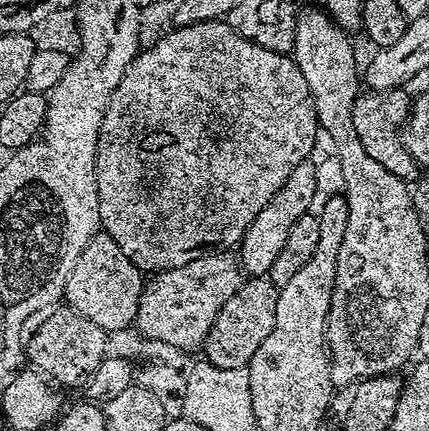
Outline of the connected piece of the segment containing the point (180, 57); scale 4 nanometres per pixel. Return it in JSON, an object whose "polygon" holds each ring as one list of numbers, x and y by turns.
{"polygon":[[210,20,209,22,201,22,200,24,190,24,184,28,172,27,157,43,144,47,136,56,135,61,128,66,125,74,121,78,121,82,117,86,117,90,113,90,113,98,109,98,109,106,105,110,105,118,101,118,101,126,99,127,99,137,97,138,97,154,95,155,95,177,97,178,97,194,99,195,99,218,101,221,102,231,109,233,113,238,113,242,117,242,117,246,121,246,121,250,125,250,125,254,129,254,129,258,144,273,154,274,156,272,164,272,170,268,177,266,185,266,189,262,193,262,200,250,207,250,210,244,219,244,215,246,235,246,243,239,245,230,249,230,249,226,257,218,257,214,261,214,265,202,269,202,269,198,273,198,273,194,277,194,277,190,281,190,283,183,289,178,289,174,293,174,293,166,297,166,303,160,308,159,315,148,315,139,321,136,319,127,319,116,315,112,313,106,313,98,309,86,305,82,305,74,301,74,298,64,290,55,282,52,274,52,267,50,261,46,247,40,246,37,234,32,230,24,223,20]]}

